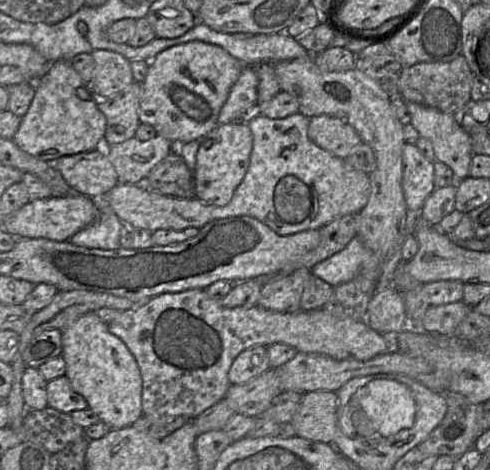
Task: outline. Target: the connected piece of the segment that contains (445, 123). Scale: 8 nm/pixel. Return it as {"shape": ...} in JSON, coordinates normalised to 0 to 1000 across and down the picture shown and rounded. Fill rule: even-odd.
{"shape":[[[841,217],[829,221],[839,264],[882,304],[888,336],[914,351],[933,383],[957,374],[965,332],[959,285],[929,255],[927,243]]]}

